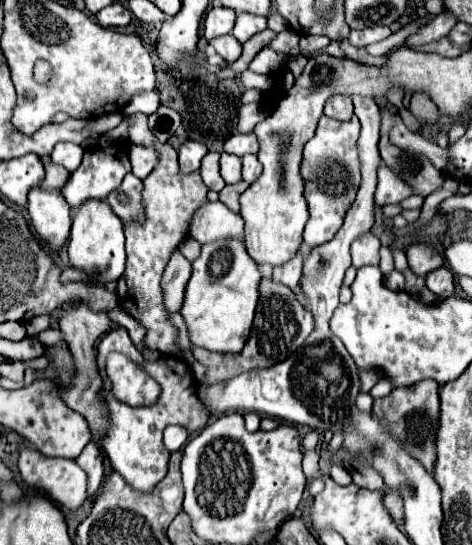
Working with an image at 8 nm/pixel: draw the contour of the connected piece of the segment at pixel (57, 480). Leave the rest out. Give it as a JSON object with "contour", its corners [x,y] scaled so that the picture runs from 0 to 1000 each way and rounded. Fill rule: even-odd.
{"contour":[[[44,818],[40,829],[40,862],[49,881],[70,892],[70,895],[87,895],[104,906],[104,914],[112,921],[121,921],[125,928],[163,936],[180,917],[184,917],[184,873],[180,862],[163,855],[159,844],[142,844],[142,840],[100,840],[78,826],[61,826],[53,818]]]}

